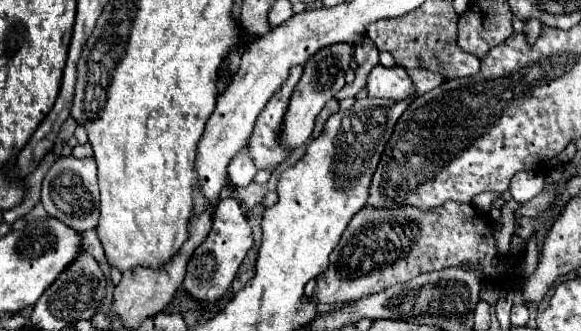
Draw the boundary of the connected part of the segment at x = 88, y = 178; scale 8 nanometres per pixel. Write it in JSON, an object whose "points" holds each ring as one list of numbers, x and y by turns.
{"points":[[66,156,66,158,56,160,42,180,40,202,44,210,48,212,48,216,60,220,62,224,80,232,94,230,98,224,98,214,100,214,100,190,98,190,94,158,76,160,72,156]]}

